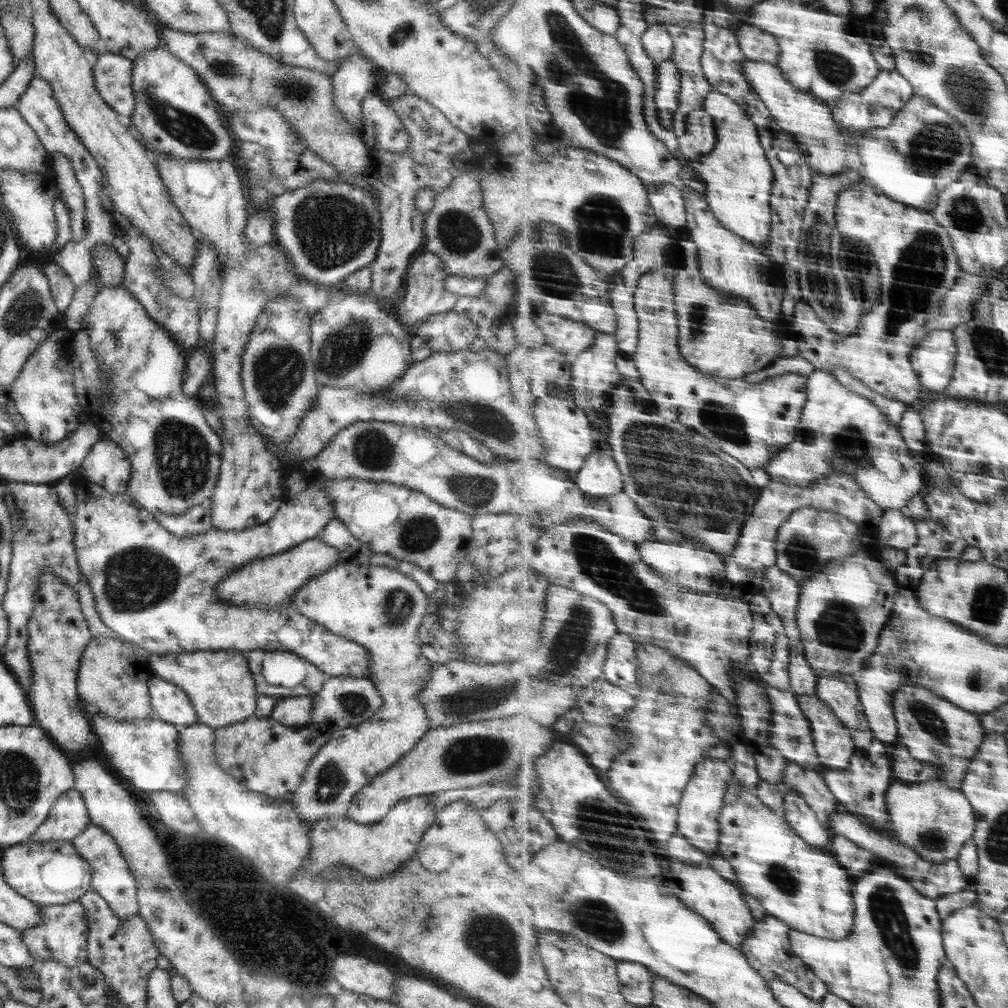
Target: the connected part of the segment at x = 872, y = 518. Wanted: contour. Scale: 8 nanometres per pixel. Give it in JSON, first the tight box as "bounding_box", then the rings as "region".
{"bounding_box":[720,472,885,604],"region":[[[845,472],[829,474],[808,488],[802,488],[791,482],[772,480],[763,489],[761,500],[754,514],[746,521],[735,553],[725,560],[727,584],[723,584],[720,590],[722,595],[736,596],[752,604],[757,594],[764,594],[763,583],[766,571],[776,565],[779,559],[777,549],[779,532],[789,522],[793,512],[802,510],[802,508],[822,508],[826,511],[839,512],[865,526],[879,526],[885,515],[882,506],[872,500],[866,489]]]}

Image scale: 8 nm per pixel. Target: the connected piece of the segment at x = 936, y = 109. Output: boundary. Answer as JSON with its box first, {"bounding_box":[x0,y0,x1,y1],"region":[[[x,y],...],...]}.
{"bounding_box":[743,59,976,210],"region":[[[748,59],[743,65],[745,75],[777,118],[778,124],[785,132],[792,134],[796,141],[800,141],[807,162],[816,173],[840,174],[848,167],[856,167],[881,193],[910,206],[934,210],[936,206],[932,206],[932,186],[936,189],[936,194],[944,194],[946,187],[958,182],[973,162],[976,144],[972,140],[969,128],[957,116],[925,96],[914,95],[889,127],[843,128],[836,122],[832,106],[820,100],[811,90],[798,88],[792,84],[777,64]]]}

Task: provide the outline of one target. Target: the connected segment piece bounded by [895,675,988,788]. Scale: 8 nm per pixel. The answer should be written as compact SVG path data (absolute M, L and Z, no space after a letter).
M915 675L907 678L907 685L897 691L895 709L899 740L911 750L912 756L924 762L941 762L945 770L941 780L950 786L962 788L970 765L981 751L988 735L981 721L982 714L966 710L936 694L932 688L923 686L920 678Z

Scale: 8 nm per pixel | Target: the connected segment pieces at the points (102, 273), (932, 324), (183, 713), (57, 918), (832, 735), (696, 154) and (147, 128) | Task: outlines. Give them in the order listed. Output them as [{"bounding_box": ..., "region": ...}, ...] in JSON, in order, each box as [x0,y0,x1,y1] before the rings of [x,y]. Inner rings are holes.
[{"bounding_box":[91,242,123,287],"region":[[[99,242],[91,248],[96,274],[102,285],[118,287],[123,279],[123,260],[111,244]]]},{"bounding_box":[926,272,1001,332],"region":[[[964,272],[954,288],[947,294],[942,314],[932,318],[926,326],[928,332],[946,329],[952,331],[959,324],[970,322],[975,315],[975,304],[983,299],[989,286],[997,279],[1001,277]]]},{"bounding_box":[147,676,199,727],"region":[[[158,676],[150,677],[147,683],[150,706],[157,718],[177,727],[199,723],[190,699],[179,686]]]},{"bounding_box":[21,901,87,968],"region":[[[77,901],[43,906],[42,924],[21,932],[23,942],[37,962],[55,960],[68,968],[80,966],[87,961],[87,934],[86,909]]]},{"bounding_box":[799,693,856,769],"region":[[[818,693],[800,695],[799,703],[813,724],[813,735],[823,764],[834,769],[850,767],[856,750],[851,728]]]},{"bounding_box":[679,109,719,160],"region":[[[705,109],[691,112],[687,118],[687,133],[679,141],[681,152],[689,160],[701,160],[719,141],[714,116]]]},{"bounding_box":[125,46,237,161],"region":[[[165,46],[140,53],[137,60],[133,61],[131,87],[135,105],[125,123],[139,141],[147,144],[145,148],[157,150],[158,153],[164,153],[166,157],[177,160],[222,161],[229,159],[233,154],[237,141],[232,136],[231,130],[224,125],[224,119],[217,111],[218,103],[209,93],[208,87],[203,84],[194,69],[175,57]]]}]

